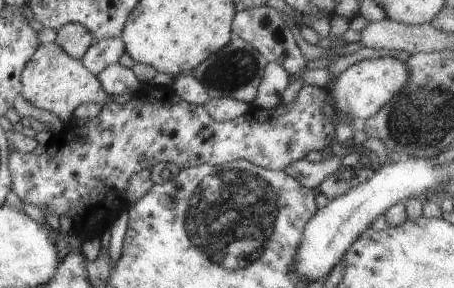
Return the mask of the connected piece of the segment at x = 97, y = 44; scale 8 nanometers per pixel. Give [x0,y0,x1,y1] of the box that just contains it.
[80,36,124,75]

